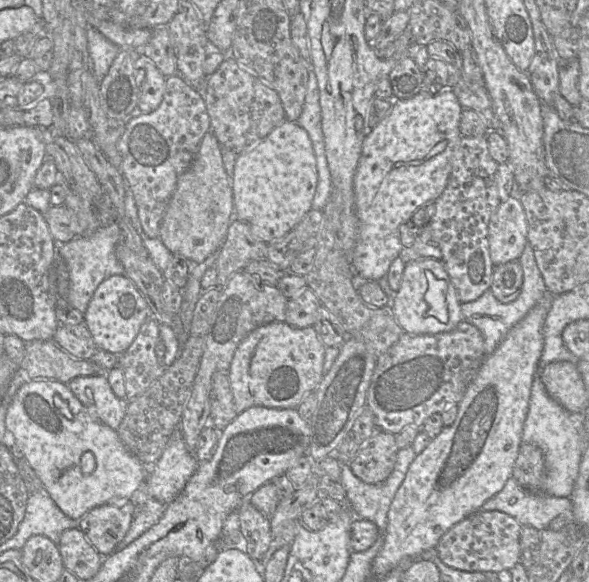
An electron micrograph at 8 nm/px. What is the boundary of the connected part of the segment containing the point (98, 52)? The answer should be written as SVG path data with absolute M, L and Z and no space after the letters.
M88 26L87 40L91 70L100 82L108 73L112 62L121 48L92 26Z

